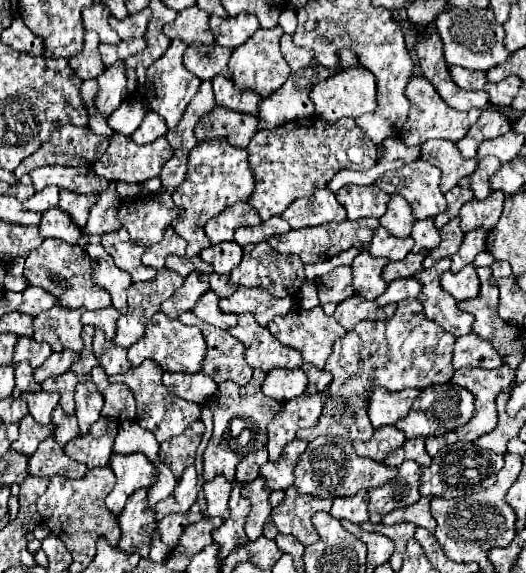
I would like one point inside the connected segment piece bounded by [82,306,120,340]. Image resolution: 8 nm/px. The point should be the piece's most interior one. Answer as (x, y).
(106, 318)

